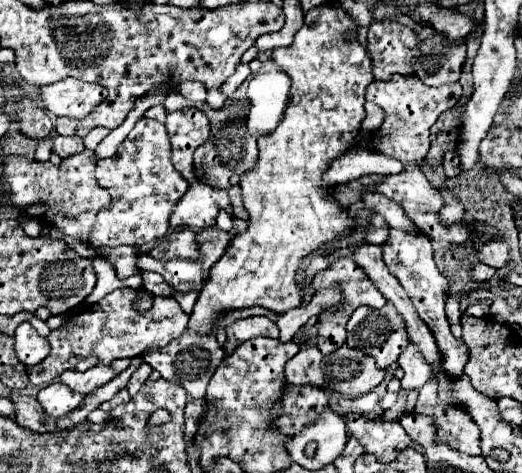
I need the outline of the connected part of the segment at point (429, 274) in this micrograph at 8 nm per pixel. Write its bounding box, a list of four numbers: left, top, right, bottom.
[382,229,468,377]

